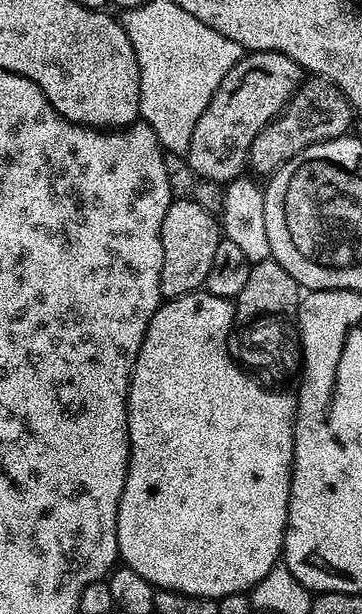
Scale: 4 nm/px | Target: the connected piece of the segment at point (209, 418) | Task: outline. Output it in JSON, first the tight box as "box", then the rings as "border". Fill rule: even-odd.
{"box":[117,292,295,598],"border":[[[208,292],[184,294],[162,301],[147,324],[139,356],[133,365],[127,400],[129,425],[129,471],[117,513],[117,552],[120,561],[158,590],[174,590],[191,596],[222,598],[252,590],[272,566],[278,565],[285,548],[289,515],[289,485],[293,475],[293,419],[295,402],[289,394],[266,388],[229,355],[229,336],[235,326],[235,306],[228,298]]]}

